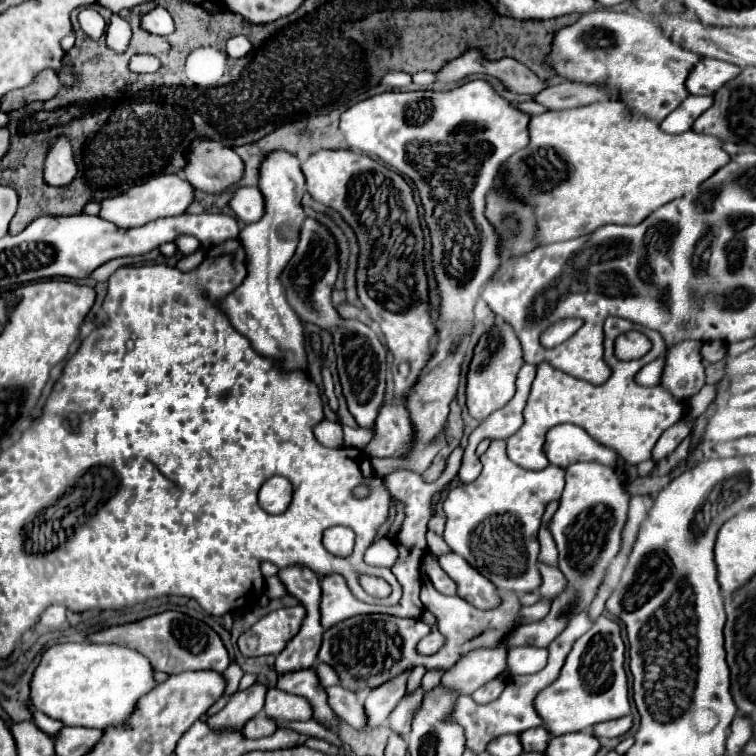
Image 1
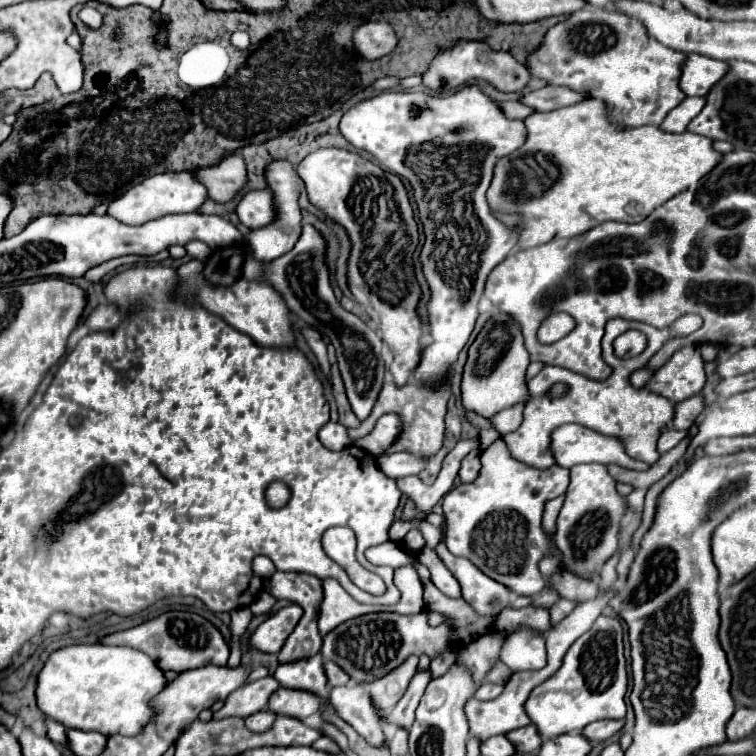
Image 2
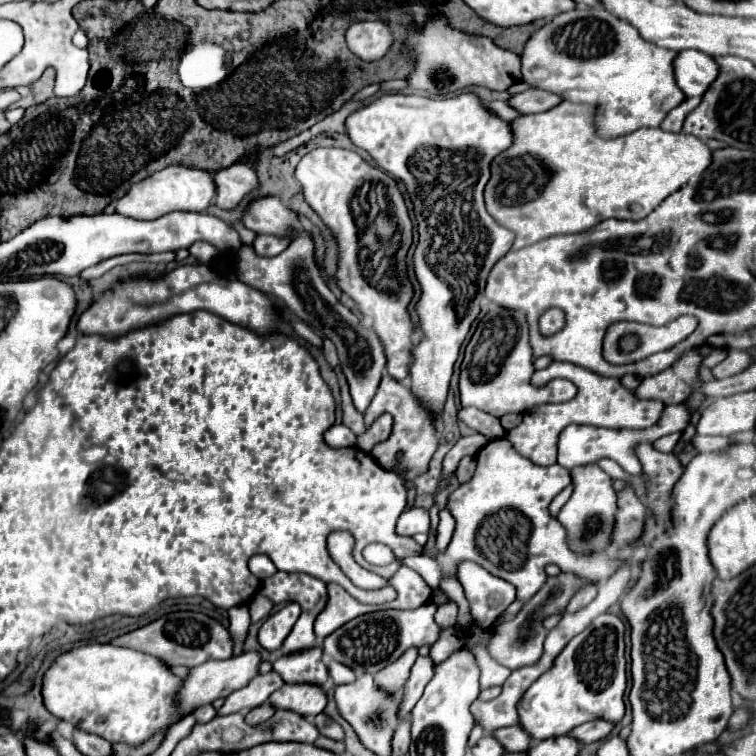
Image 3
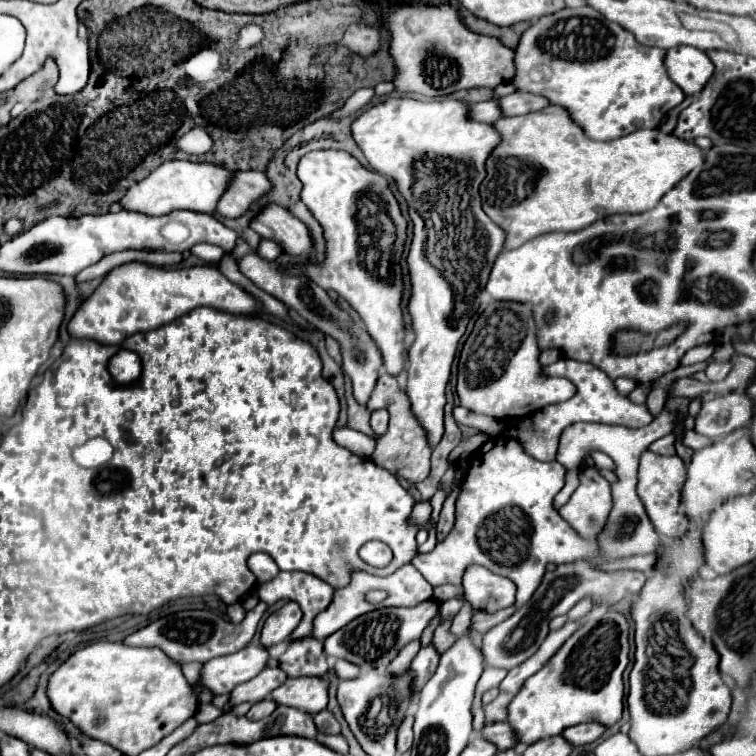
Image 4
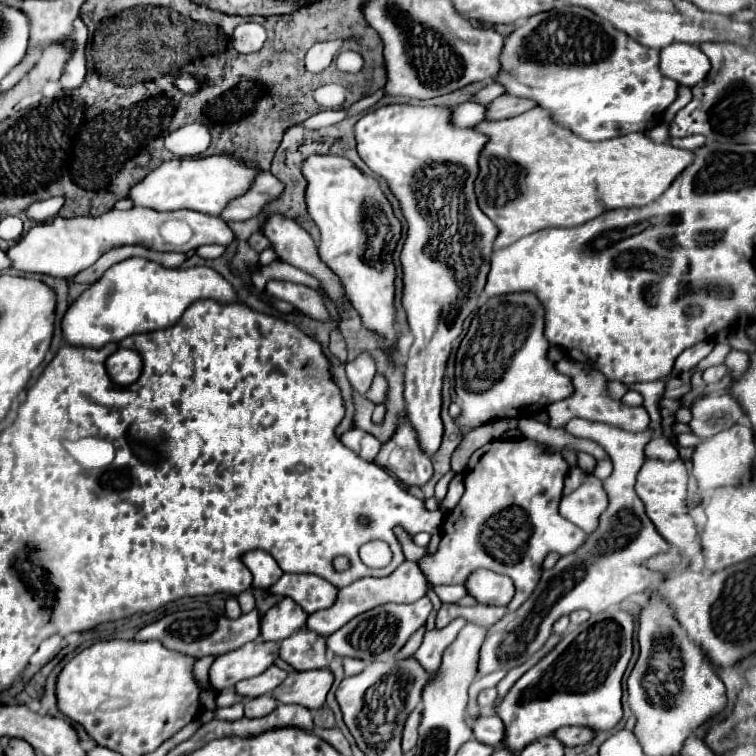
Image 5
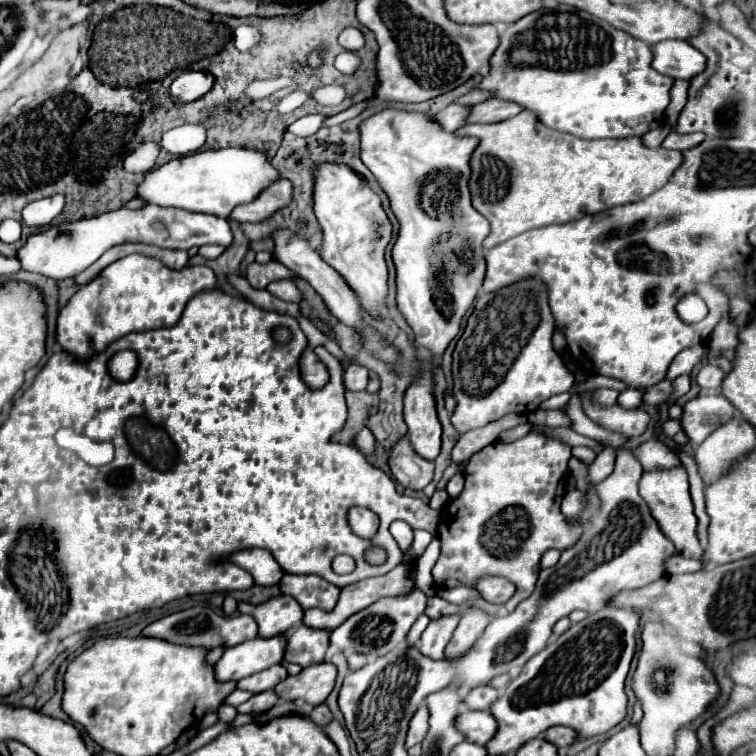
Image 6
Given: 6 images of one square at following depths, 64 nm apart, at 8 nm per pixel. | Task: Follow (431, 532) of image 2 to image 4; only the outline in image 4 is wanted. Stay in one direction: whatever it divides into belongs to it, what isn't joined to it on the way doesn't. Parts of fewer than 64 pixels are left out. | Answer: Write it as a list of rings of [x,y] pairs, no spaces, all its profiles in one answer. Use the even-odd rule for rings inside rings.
[[[416,502],[412,512],[410,512],[410,522],[412,524],[426,524],[426,520],[430,518],[430,512],[432,512],[432,506],[430,502]]]

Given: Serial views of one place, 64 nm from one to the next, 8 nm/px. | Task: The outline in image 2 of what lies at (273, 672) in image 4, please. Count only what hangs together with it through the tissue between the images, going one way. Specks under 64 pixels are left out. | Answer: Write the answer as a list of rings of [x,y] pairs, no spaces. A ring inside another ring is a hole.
[[[262,678],[250,684],[244,684],[242,688],[236,688],[228,698],[222,710],[214,712],[212,718],[214,720],[222,720],[222,718],[230,718],[230,716],[238,716],[238,718],[246,718],[252,716],[254,712],[260,712],[266,708],[270,694],[278,688],[280,684],[276,682],[276,678]]]

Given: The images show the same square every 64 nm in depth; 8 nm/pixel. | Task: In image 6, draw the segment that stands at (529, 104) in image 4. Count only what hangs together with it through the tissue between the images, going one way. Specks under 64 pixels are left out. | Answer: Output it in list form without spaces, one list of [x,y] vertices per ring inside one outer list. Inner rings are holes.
[[[490,98],[482,104],[472,106],[472,114],[470,114],[470,124],[472,122],[482,122],[482,124],[490,124],[490,122],[502,122],[506,118],[512,118],[516,114],[520,114],[524,108],[520,104],[514,104],[510,100],[498,100],[498,98]]]

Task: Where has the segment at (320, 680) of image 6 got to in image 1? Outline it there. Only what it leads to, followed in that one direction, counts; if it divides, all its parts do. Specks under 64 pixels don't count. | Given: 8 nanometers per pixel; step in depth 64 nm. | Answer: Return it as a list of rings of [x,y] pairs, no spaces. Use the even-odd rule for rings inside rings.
[[[278,688],[268,690],[266,694],[266,704],[264,704],[264,714],[272,720],[310,720],[312,710],[306,698],[286,694]]]

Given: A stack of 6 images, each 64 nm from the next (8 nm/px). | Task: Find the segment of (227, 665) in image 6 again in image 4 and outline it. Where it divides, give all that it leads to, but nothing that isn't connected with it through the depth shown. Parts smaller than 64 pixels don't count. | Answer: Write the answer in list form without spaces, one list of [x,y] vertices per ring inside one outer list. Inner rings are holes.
[[[246,646],[234,654],[214,658],[200,670],[198,684],[192,684],[194,694],[200,696],[200,688],[208,688],[214,696],[230,694],[238,684],[258,676],[268,660],[268,648]]]

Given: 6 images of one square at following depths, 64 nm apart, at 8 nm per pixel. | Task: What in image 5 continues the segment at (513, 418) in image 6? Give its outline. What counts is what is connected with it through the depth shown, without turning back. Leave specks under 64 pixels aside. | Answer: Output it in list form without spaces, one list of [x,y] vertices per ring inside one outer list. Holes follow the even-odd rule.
[[[504,418],[504,420],[494,420],[494,422],[488,422],[488,424],[482,424],[476,430],[468,432],[462,438],[460,446],[456,448],[456,452],[452,454],[452,470],[454,472],[464,472],[464,468],[468,464],[468,458],[472,456],[474,450],[482,448],[484,444],[500,438],[504,432],[514,430],[514,428],[518,428],[518,420]]]

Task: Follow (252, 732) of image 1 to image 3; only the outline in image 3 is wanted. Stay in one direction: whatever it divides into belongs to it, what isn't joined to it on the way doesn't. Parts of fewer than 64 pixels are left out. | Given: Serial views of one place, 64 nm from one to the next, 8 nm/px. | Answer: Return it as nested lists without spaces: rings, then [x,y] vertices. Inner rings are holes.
[[[262,704],[262,706],[258,706],[258,708],[254,708],[254,710],[250,710],[250,712],[246,714],[246,722],[258,726],[258,724],[270,720],[270,716],[274,716],[274,712],[276,712],[276,710],[274,710],[270,704]]]

